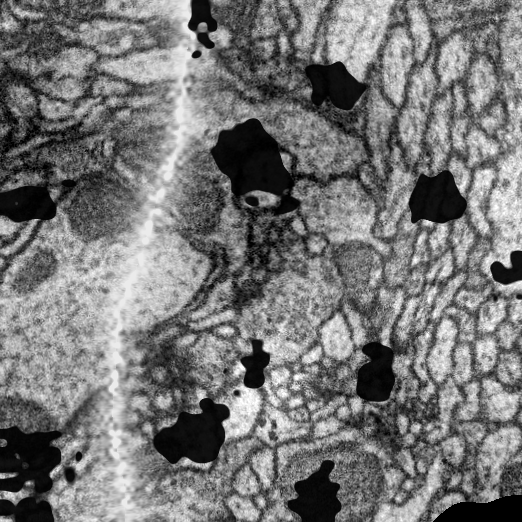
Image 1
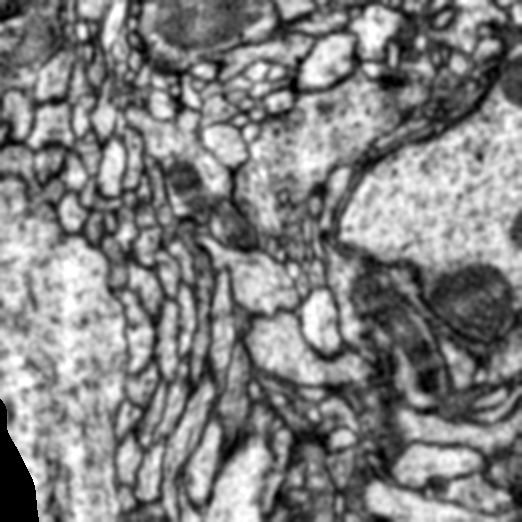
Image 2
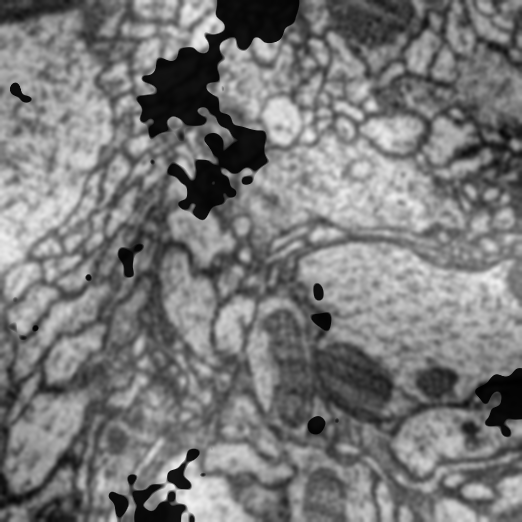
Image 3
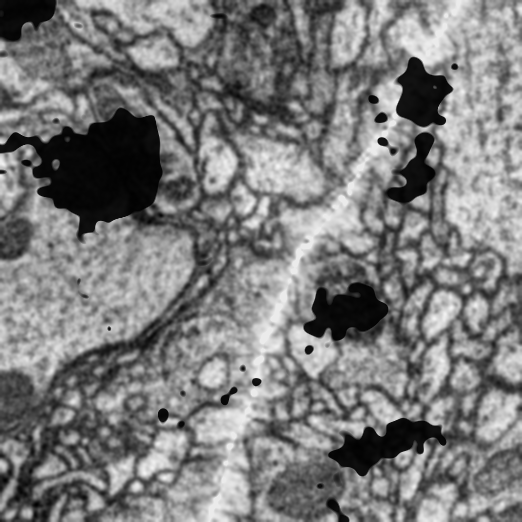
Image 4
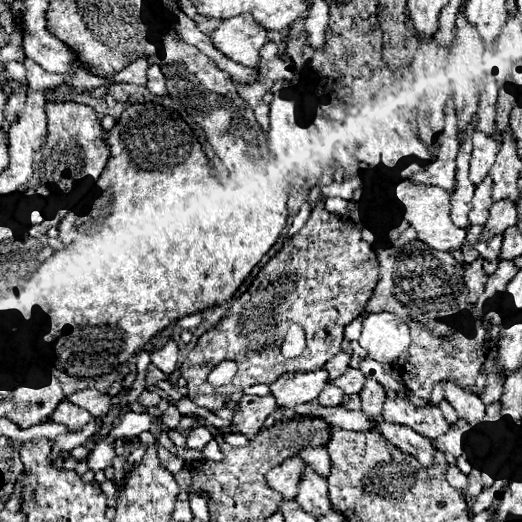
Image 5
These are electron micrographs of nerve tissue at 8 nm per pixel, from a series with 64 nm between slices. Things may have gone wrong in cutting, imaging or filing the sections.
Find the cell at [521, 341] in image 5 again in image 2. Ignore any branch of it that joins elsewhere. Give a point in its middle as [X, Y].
[102, 118]

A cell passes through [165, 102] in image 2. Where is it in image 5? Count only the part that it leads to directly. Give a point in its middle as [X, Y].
[468, 407]

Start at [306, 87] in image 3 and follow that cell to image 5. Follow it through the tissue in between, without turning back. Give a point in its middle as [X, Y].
[373, 398]

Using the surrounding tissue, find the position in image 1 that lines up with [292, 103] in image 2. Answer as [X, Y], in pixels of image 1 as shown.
[272, 374]

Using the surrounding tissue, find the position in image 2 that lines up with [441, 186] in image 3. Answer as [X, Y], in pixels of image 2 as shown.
[389, 75]

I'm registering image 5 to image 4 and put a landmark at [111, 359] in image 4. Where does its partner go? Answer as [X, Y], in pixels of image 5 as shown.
[204, 327]

